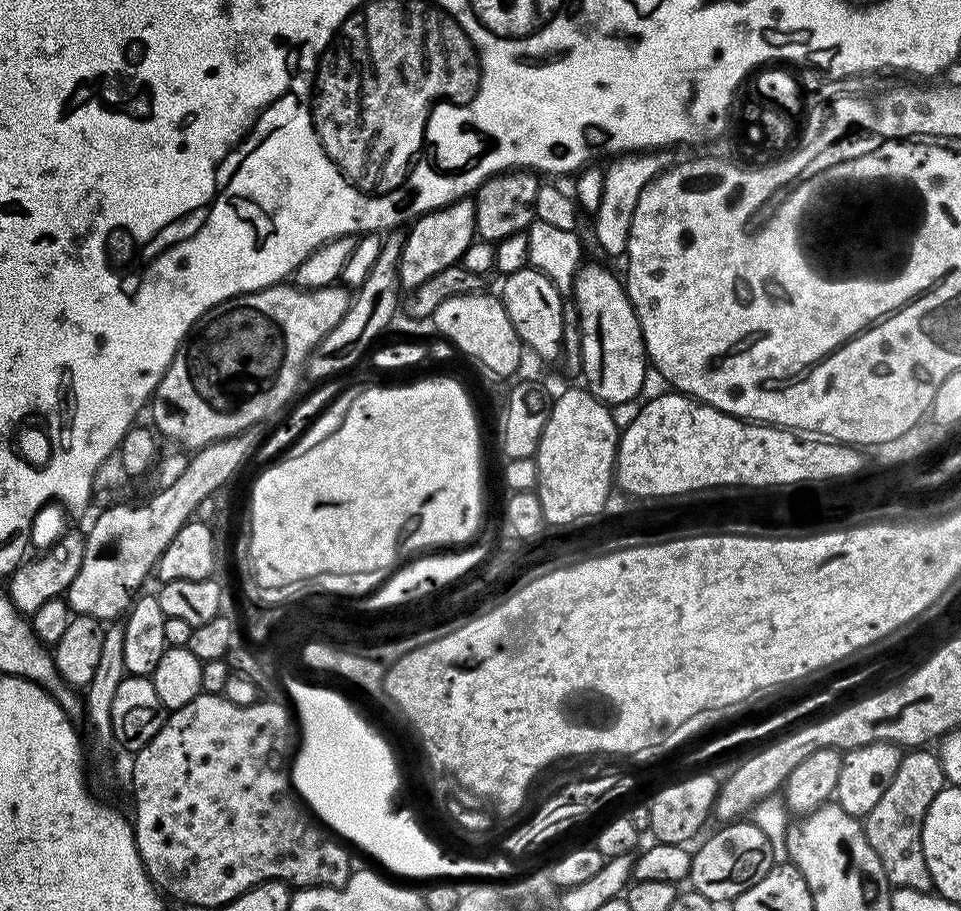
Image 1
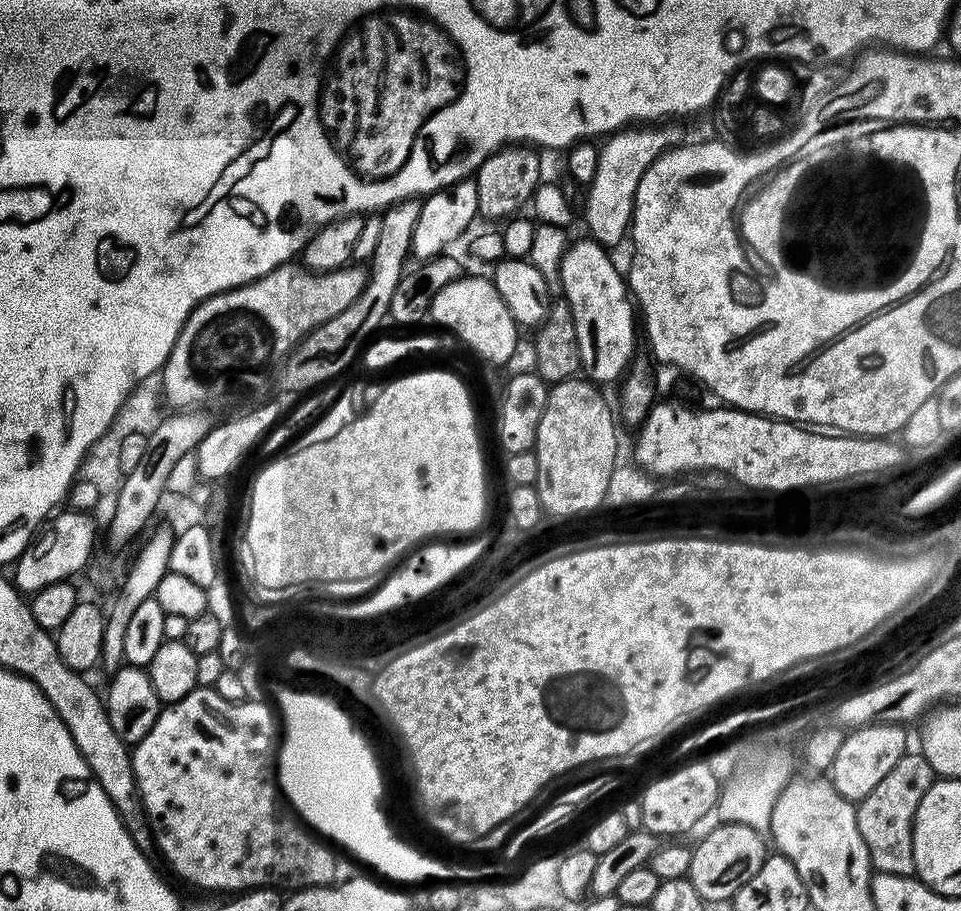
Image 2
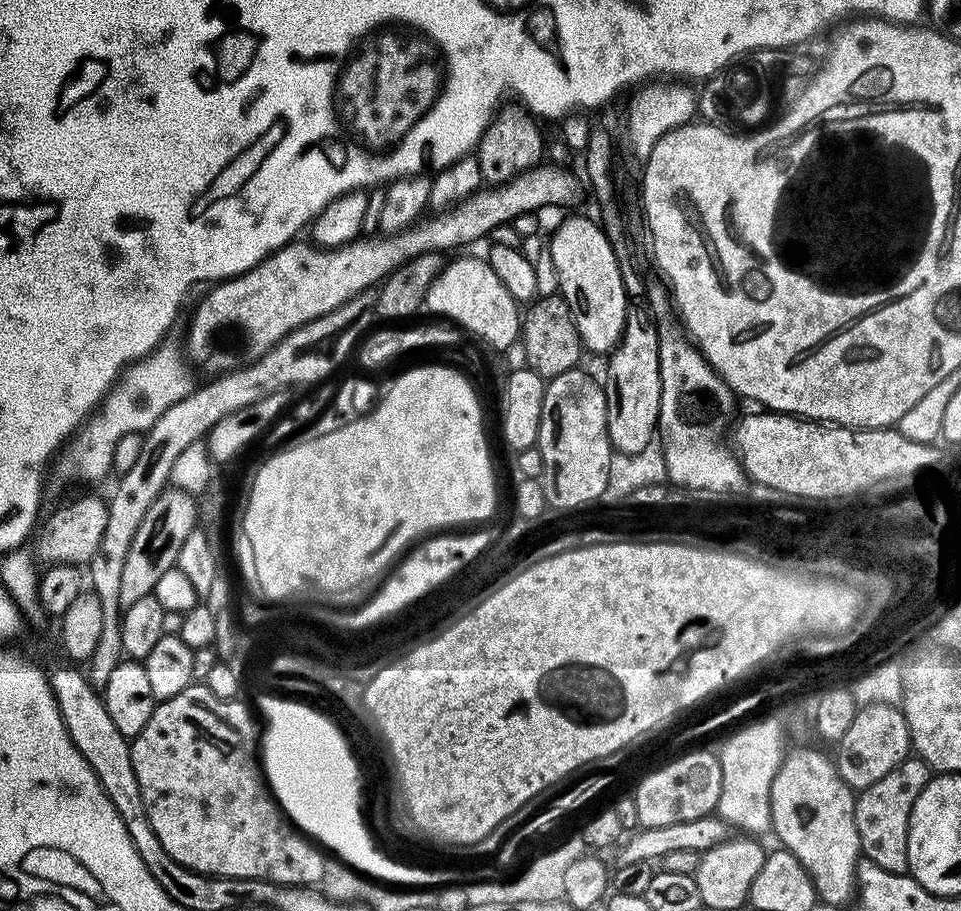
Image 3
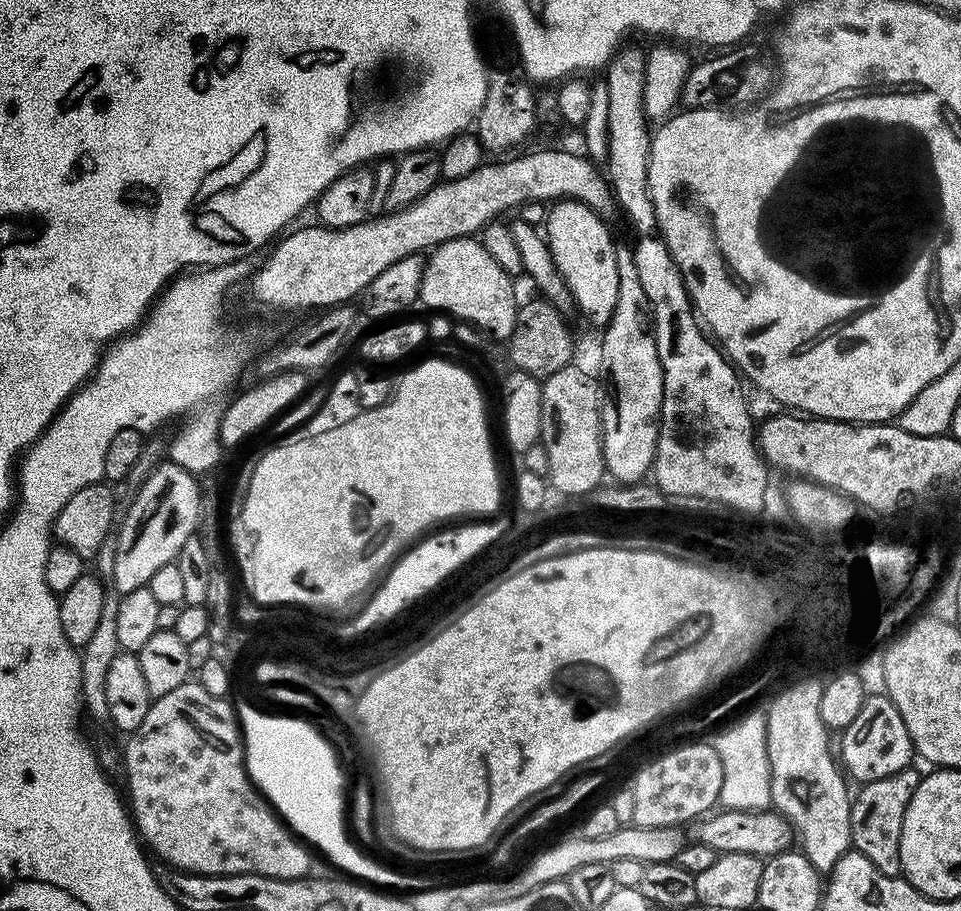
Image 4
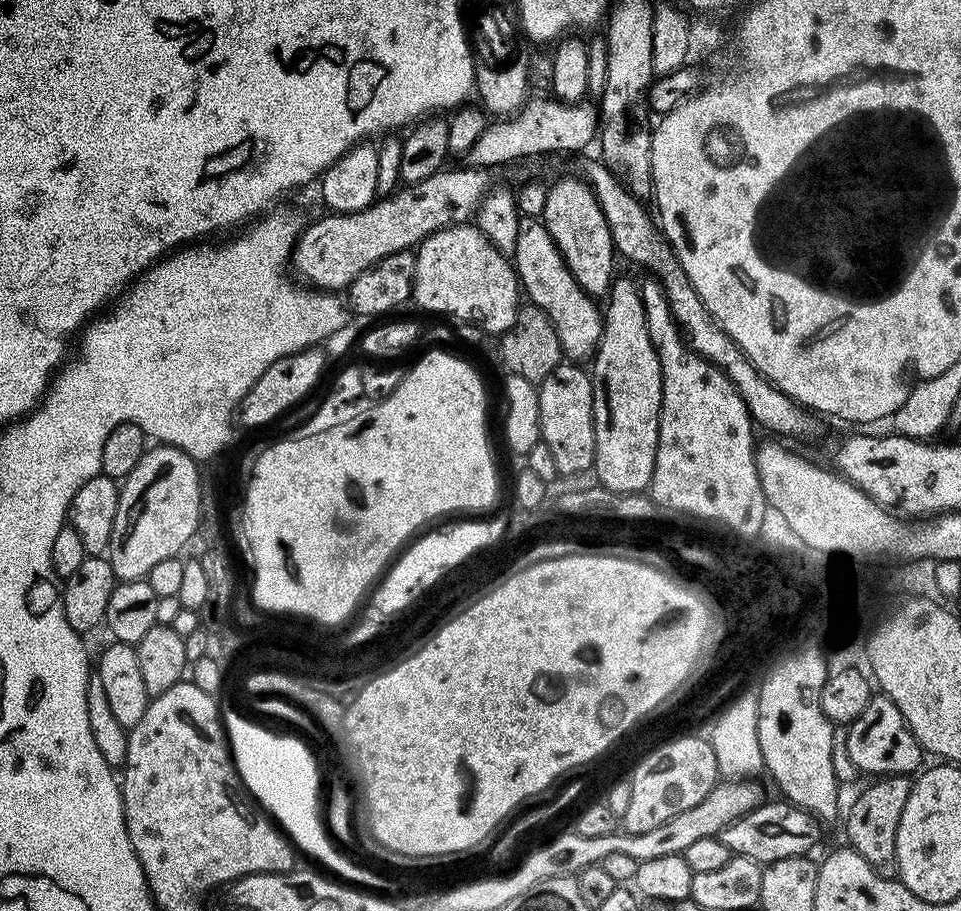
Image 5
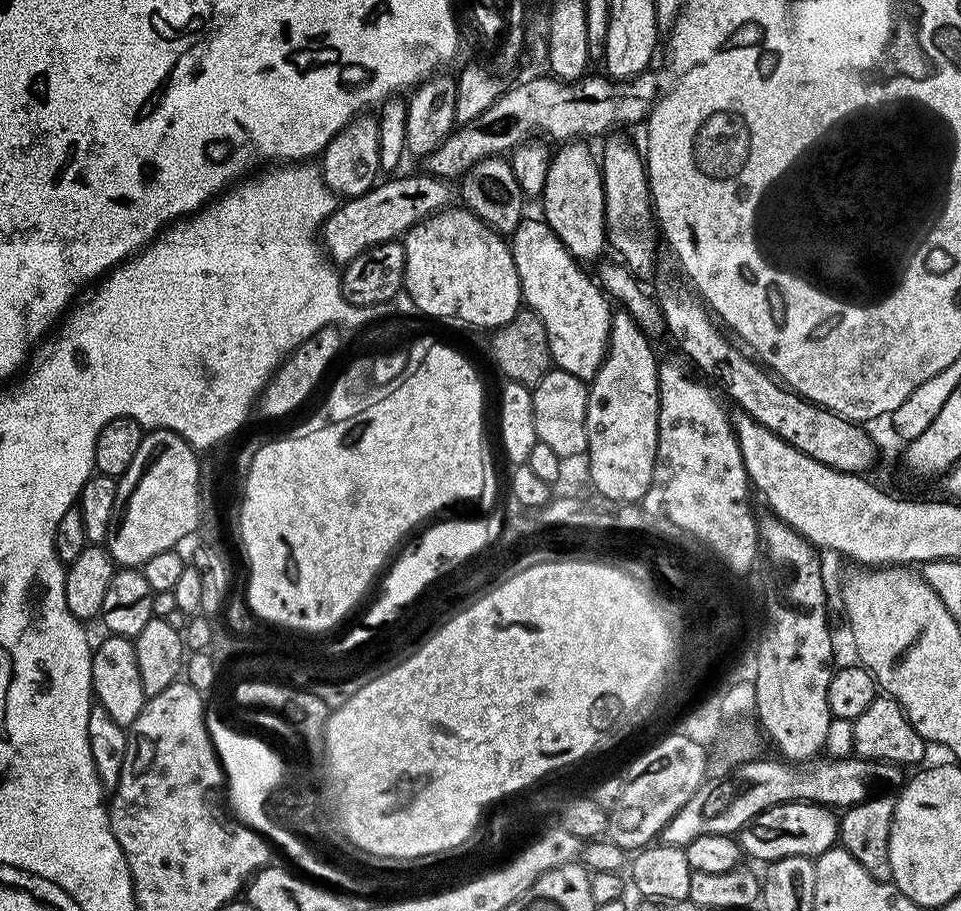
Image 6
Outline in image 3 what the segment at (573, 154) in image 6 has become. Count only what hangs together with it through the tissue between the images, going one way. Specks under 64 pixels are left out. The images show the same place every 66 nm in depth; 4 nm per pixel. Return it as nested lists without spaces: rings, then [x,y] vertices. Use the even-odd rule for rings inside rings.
[[[568,214],[556,228],[546,249],[553,256],[557,274],[559,295],[563,296],[583,347],[590,353],[610,354],[620,342],[624,332],[624,320],[628,317],[630,294],[622,282],[622,270],[618,270],[618,258],[614,256],[611,242],[595,219]]]

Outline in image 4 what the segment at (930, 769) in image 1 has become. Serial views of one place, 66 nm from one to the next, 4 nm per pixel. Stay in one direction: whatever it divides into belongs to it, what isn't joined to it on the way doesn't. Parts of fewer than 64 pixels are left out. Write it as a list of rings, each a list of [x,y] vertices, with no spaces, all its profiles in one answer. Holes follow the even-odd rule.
[[[909,766],[898,770],[898,774],[890,774],[890,778],[878,778],[878,782],[860,784],[852,796],[852,848],[870,858],[873,866],[887,876],[901,875],[902,818],[906,818],[906,806],[910,806],[910,798],[914,798],[914,790],[918,790],[921,779],[922,772],[916,766]]]

